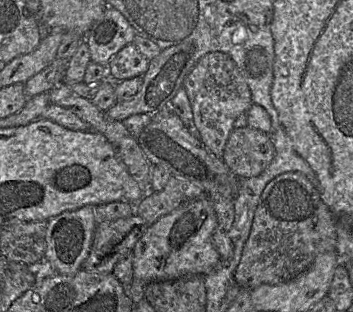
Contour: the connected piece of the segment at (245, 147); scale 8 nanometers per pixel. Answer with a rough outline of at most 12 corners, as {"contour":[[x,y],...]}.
{"contour":[[233,129],[222,159],[238,178],[261,174],[274,156],[270,136]]}

